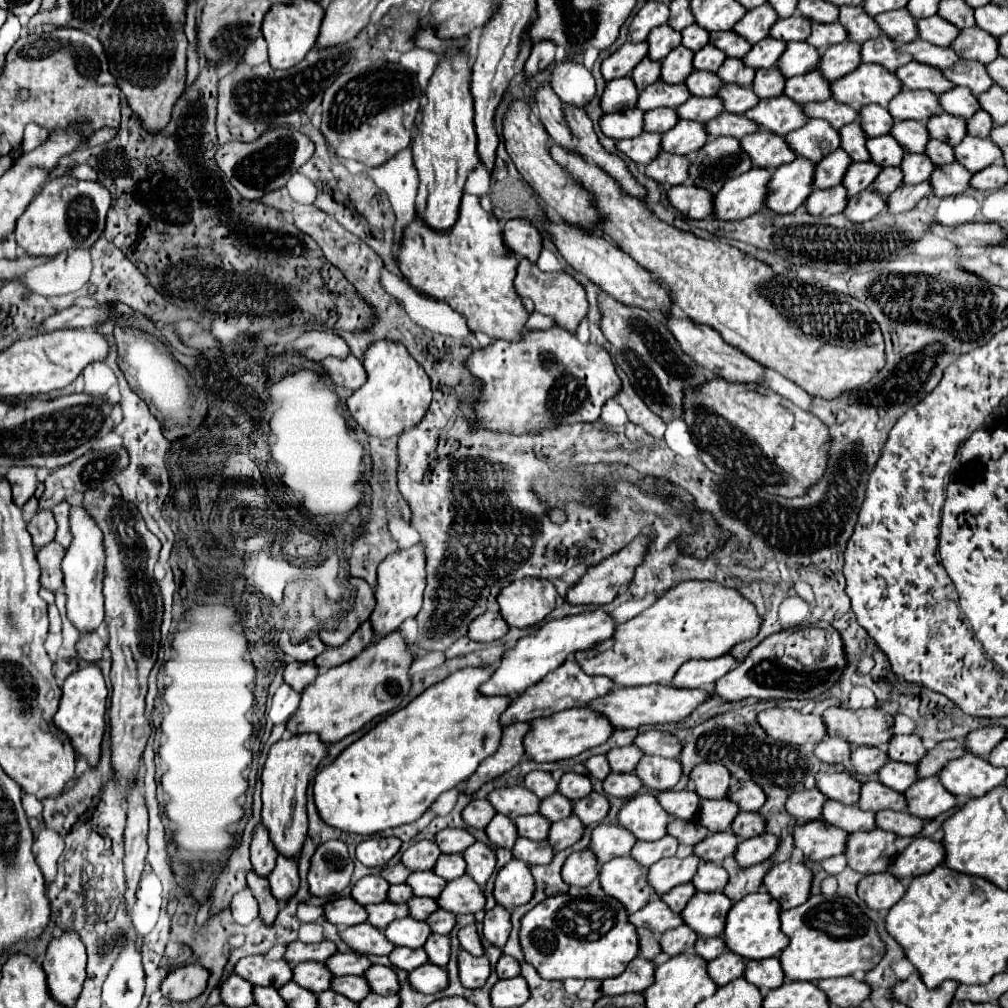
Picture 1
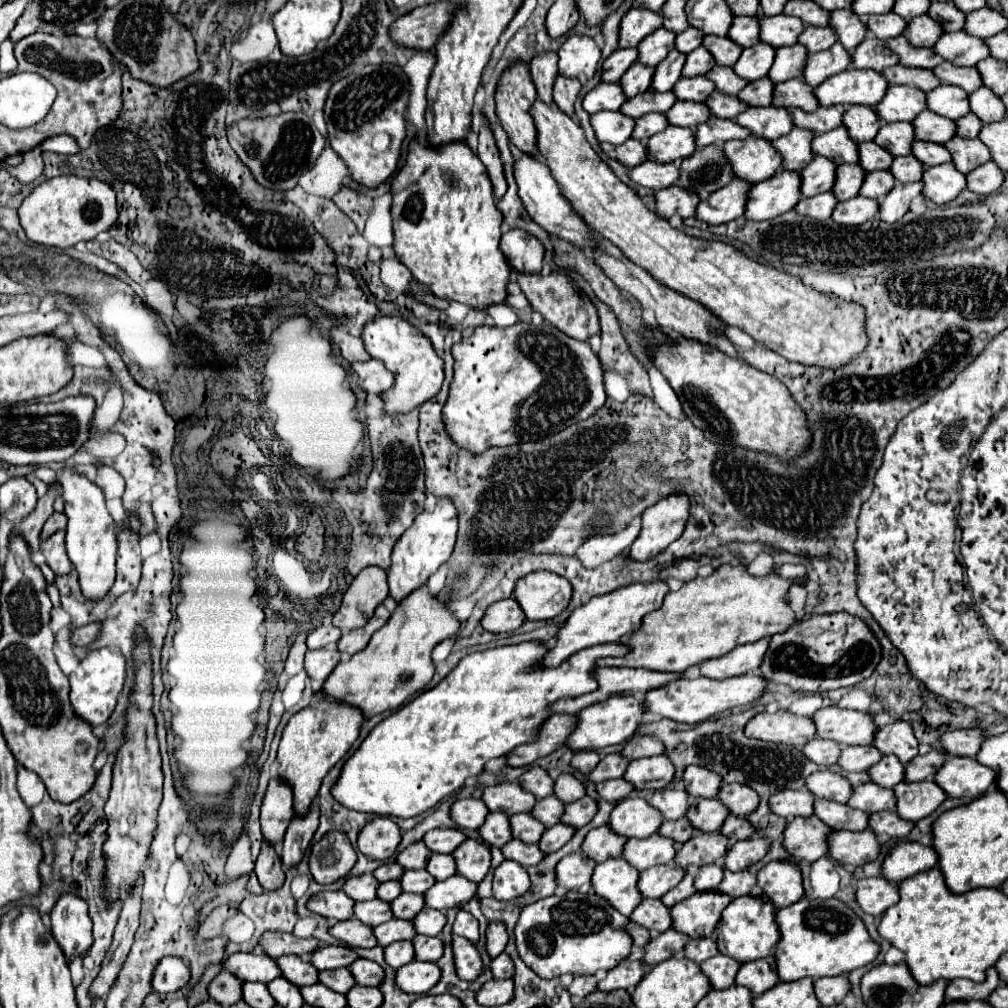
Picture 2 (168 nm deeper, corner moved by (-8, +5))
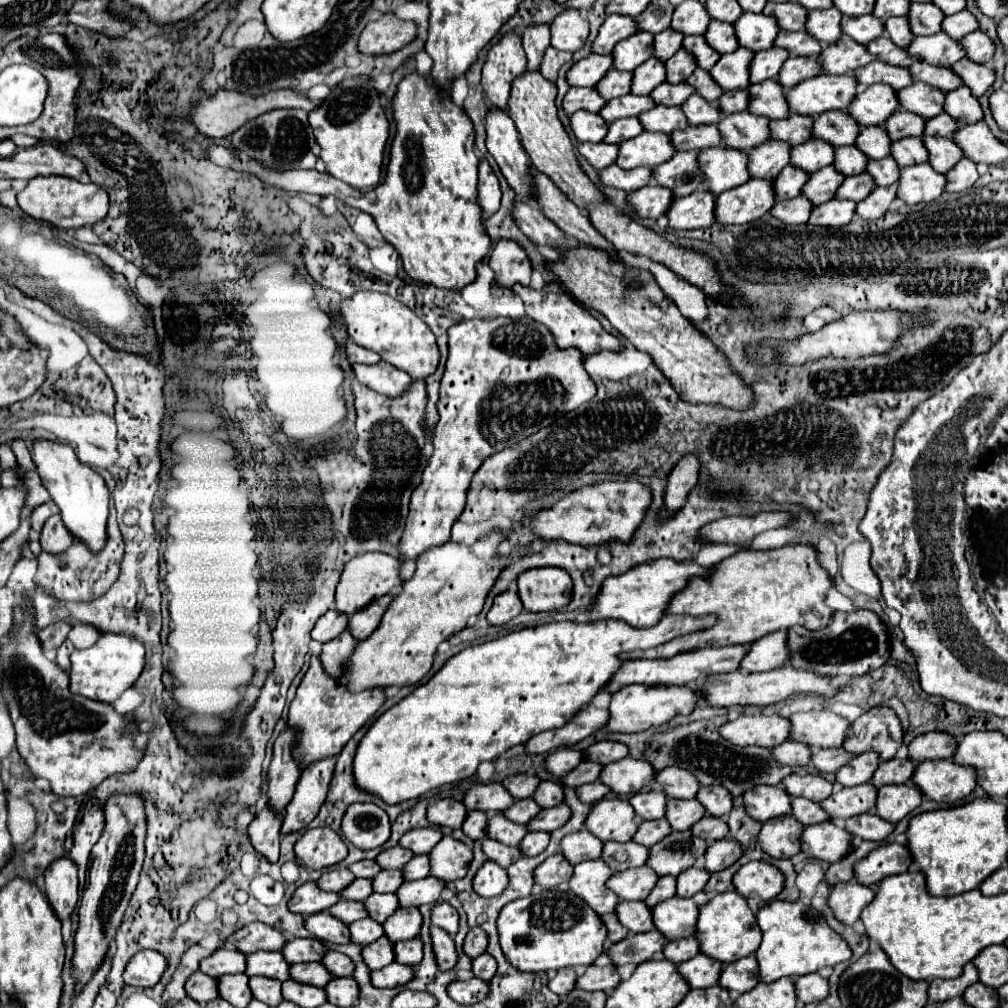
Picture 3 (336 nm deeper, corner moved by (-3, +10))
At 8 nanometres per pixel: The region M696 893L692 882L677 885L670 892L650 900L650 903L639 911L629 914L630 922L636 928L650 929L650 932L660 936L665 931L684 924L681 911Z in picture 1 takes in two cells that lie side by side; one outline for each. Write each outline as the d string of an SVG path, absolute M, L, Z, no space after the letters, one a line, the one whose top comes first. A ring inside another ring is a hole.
M692 882L683 883L683 885L677 885L670 892L664 893L664 895L659 896L659 899L665 901L669 905L670 909L674 913L681 914L688 905L690 899L697 893L697 890L692 884Z
M653 898L648 905L629 914L631 924L636 928L650 929L650 932L660 936L665 931L684 924L682 914L674 913L662 899Z

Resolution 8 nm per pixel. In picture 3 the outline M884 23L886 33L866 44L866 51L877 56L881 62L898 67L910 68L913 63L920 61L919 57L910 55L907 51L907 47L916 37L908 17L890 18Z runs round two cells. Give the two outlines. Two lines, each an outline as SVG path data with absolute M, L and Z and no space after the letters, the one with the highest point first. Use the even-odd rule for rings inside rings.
M908 17L890 18L885 20L884 23L886 33L893 40L893 43L897 44L897 47L907 50L907 47L911 45L914 37L916 37L913 30L911 30Z
M887 33L866 44L866 51L877 56L881 62L898 67L910 68L913 63L920 61L919 57L910 55L906 49L897 47L897 44L893 43Z

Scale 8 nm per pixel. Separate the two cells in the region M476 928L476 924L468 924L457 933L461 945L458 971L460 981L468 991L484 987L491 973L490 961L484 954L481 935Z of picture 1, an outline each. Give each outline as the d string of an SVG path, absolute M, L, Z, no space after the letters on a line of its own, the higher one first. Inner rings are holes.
M471 924L459 929L457 936L460 941L461 950L466 950L466 952L475 957L481 957L484 955L484 947L481 941L481 935L477 932L476 924Z
M466 950L459 952L458 971L463 987L468 991L484 987L491 973L490 961L486 954L475 957Z

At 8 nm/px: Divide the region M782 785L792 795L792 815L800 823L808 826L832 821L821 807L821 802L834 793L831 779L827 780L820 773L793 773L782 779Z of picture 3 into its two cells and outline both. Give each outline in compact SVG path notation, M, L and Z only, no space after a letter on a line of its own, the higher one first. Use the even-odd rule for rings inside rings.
M820 773L789 774L782 779L782 785L792 798L804 797L819 804L834 793L831 779L827 780L824 774Z
M804 797L792 798L792 815L805 826L832 821L832 817L825 812L821 804Z

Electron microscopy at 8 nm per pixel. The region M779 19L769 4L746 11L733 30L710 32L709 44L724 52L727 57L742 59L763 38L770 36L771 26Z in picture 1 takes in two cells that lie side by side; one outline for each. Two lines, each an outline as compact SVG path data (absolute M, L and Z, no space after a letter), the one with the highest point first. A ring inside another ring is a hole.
M769 4L759 5L757 8L747 10L738 24L734 25L733 30L750 44L758 44L758 41L770 36L771 26L777 19L779 17L775 9Z
M734 30L710 32L709 37L709 44L724 52L727 57L742 59L753 47L753 44L750 44L744 37L738 36Z

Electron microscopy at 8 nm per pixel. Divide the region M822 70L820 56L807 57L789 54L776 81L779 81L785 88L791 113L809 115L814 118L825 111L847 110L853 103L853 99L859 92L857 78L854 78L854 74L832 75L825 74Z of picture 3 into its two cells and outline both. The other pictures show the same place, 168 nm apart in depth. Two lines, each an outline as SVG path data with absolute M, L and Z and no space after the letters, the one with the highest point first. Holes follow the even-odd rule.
M789 54L789 58L782 65L780 75L777 76L776 81L779 81L785 88L785 92L788 92L801 81L821 75L821 73L824 73L822 70L820 56L807 57Z
M821 73L798 83L786 92L790 112L816 117L831 110L847 110L858 95L854 74L832 75Z

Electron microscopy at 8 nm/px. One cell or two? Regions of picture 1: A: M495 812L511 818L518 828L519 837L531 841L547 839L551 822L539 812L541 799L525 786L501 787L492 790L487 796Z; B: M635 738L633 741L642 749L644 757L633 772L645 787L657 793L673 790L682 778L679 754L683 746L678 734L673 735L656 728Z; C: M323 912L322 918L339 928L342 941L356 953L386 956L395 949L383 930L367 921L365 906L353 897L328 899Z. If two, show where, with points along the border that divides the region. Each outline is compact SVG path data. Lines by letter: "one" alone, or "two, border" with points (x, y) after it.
A: two, border (538, 812), (520, 815), (512, 821)
B: two, border (644, 754), (661, 756), (678, 758)
C: two, border (366, 921), (345, 926), (339, 930)

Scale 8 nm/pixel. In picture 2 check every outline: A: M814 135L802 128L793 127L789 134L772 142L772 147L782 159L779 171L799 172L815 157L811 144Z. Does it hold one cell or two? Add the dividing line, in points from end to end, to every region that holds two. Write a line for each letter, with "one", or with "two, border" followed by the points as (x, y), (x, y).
A: one

